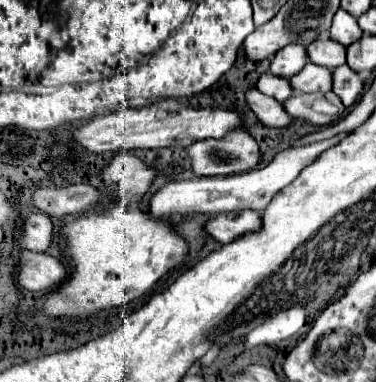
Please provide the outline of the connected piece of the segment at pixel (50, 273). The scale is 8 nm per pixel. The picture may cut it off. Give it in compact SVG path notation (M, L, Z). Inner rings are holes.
M24 250L18 264L18 282L26 290L54 290L66 278L66 266L50 256Z

